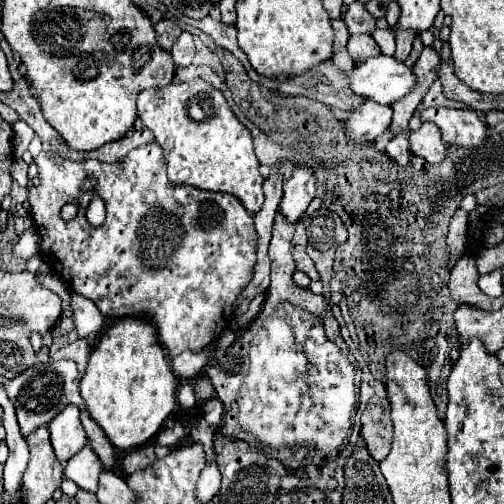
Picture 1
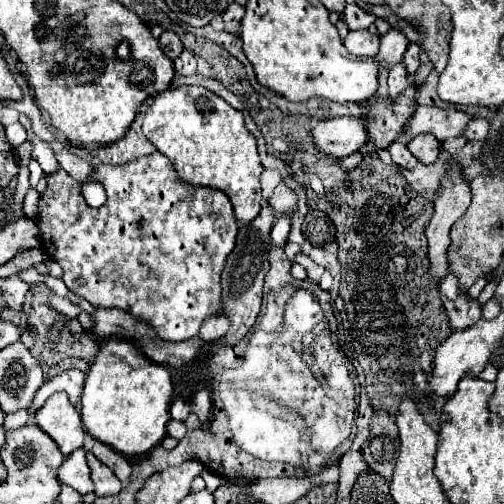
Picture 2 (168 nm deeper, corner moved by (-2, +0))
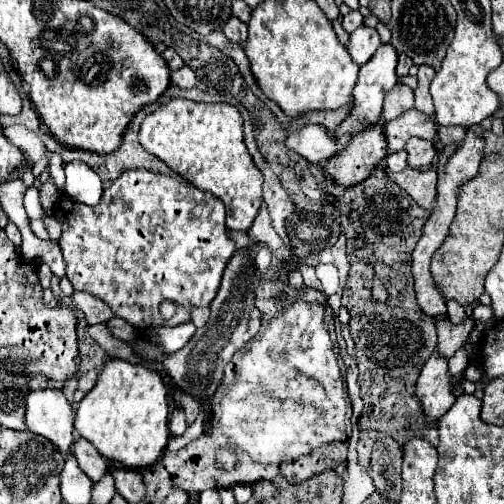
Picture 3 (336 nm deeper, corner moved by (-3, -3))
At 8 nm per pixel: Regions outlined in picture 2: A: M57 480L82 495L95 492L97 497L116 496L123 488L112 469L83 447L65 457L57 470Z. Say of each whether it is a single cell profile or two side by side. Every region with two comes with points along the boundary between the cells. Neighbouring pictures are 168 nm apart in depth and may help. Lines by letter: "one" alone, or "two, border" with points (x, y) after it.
A: two, border (86, 452), (84, 458), (94, 491)

